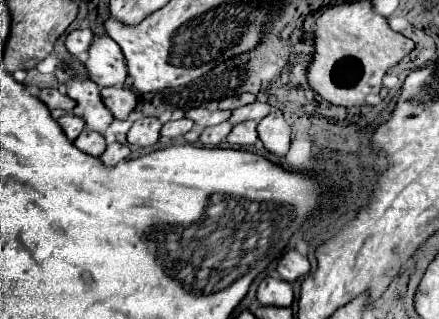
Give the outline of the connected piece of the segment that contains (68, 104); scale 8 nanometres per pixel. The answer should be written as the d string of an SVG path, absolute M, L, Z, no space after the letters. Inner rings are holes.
M41 89L39 99L41 99L41 101L43 101L51 111L53 111L53 109L63 109L63 111L71 113L73 107L77 105L73 99L69 99L67 95L59 93L57 89Z

